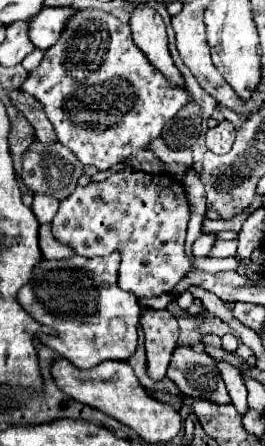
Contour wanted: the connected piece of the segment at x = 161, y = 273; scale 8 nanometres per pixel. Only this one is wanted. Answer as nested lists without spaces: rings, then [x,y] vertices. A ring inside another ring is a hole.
[[[126,167],[100,183],[76,187],[70,197],[62,199],[60,209],[52,219],[52,235],[62,245],[68,245],[76,255],[84,257],[118,251],[122,255],[120,287],[134,291],[138,299],[146,299],[168,293],[190,271],[212,274],[236,271],[238,263],[235,257],[203,257],[196,261],[186,257],[188,219],[190,207],[182,181],[170,175],[152,175]]]

